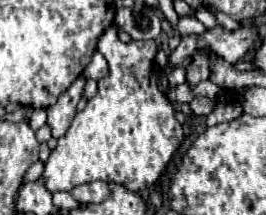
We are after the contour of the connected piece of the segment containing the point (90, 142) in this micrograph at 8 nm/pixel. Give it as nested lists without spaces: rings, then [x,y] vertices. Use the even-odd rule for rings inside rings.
[[[110,31],[98,39],[98,51],[106,57],[110,73],[98,81],[96,95],[76,113],[68,133],[58,141],[56,149],[44,165],[40,183],[48,191],[70,191],[90,181],[114,181],[134,193],[152,187],[176,149],[184,141],[184,129],[174,117],[174,107],[158,89],[154,57],[156,41],[122,43]]]

